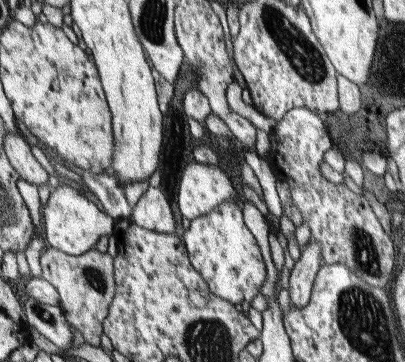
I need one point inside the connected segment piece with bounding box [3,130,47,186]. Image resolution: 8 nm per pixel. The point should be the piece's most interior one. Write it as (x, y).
(17, 150)

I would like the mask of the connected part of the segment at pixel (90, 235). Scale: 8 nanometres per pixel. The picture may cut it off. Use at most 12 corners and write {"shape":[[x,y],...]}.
{"shape":[[67,184],[51,188],[41,238],[69,256],[111,234],[109,214]]}

